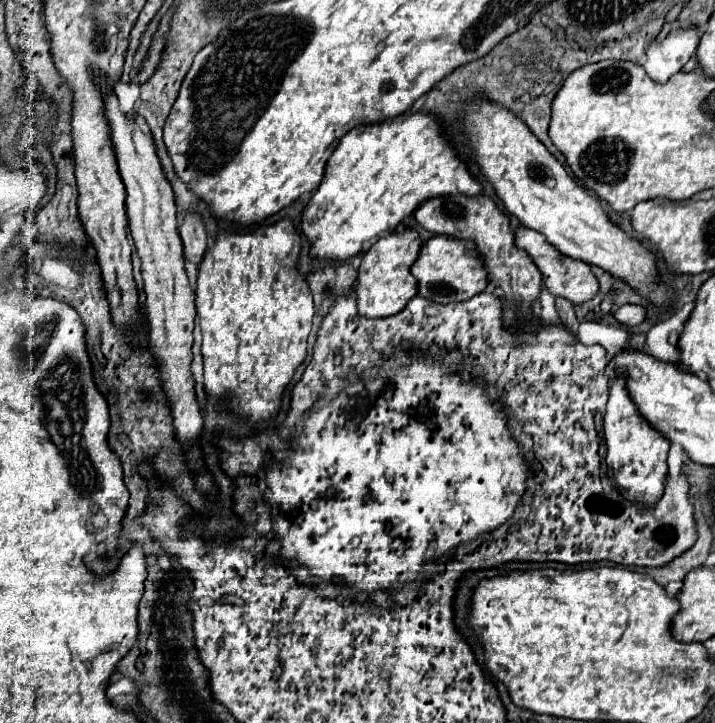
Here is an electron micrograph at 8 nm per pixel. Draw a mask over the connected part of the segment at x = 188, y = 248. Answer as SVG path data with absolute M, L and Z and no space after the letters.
M184 214L184 224L182 224L182 230L180 230L180 236L182 236L186 260L200 266L200 260L204 258L204 252L208 248L206 230L204 230L204 224L202 224L200 216Z

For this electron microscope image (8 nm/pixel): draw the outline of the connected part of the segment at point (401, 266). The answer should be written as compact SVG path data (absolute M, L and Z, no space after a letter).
M406 230L402 234L388 234L378 238L368 252L362 256L362 264L358 268L358 286L356 286L356 302L358 314L364 318L388 318L398 314L410 298L416 296L416 278L410 272L412 262L418 258L422 240L414 230Z

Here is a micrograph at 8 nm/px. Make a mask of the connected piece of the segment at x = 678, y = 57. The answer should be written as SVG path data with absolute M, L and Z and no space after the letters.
M672 28L666 40L650 42L642 66L652 80L666 82L670 76L678 74L680 68L690 60L690 56L696 52L698 42L698 28Z

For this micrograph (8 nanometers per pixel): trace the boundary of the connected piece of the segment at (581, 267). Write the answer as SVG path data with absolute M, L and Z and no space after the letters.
M518 226L514 230L514 240L516 246L524 252L530 254L532 262L538 266L538 270L542 272L544 278L544 288L552 294L552 296L560 296L570 300L572 304L582 304L586 300L590 300L596 292L598 292L598 280L592 274L590 266L584 264L582 260L572 260L570 256L564 256L562 252L558 252L558 248L554 248L540 232L536 230L528 230L526 226Z

